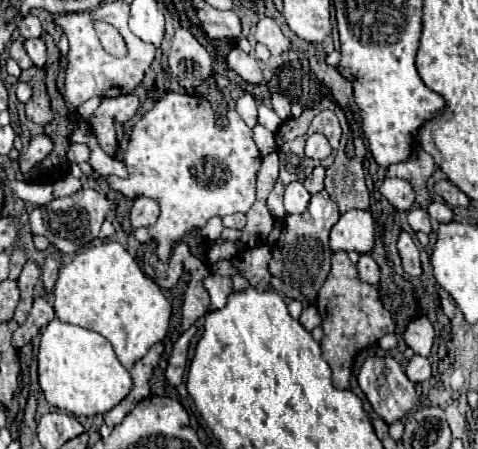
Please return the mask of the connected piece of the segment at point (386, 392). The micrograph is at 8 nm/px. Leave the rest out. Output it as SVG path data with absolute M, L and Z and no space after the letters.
M371 356L363 362L361 372L359 372L359 386L363 390L363 394L367 396L367 400L371 402L373 410L391 426L397 420L403 420L403 416L407 416L411 412L411 408L417 402L415 396L415 384L405 376L405 372L401 370L401 366L393 360L393 358L379 358L379 356Z

